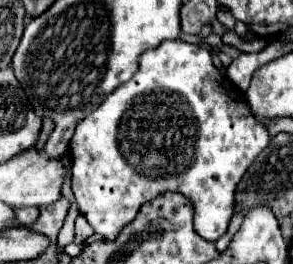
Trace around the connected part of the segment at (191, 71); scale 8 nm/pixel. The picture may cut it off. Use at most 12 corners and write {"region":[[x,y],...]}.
{"region":[[173,39],[69,143],[79,213],[117,237],[181,191],[217,241],[267,129]]}

